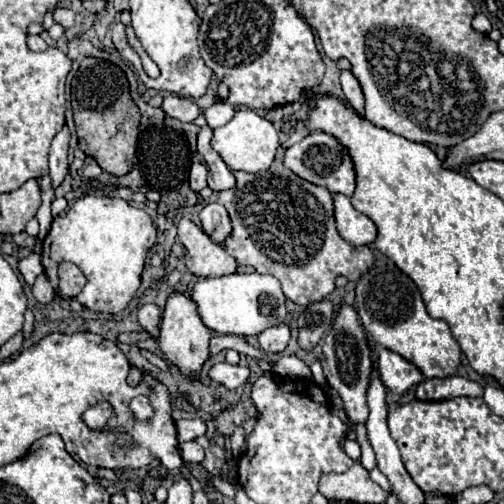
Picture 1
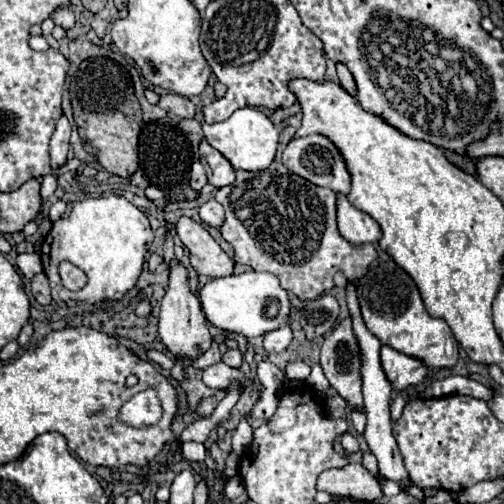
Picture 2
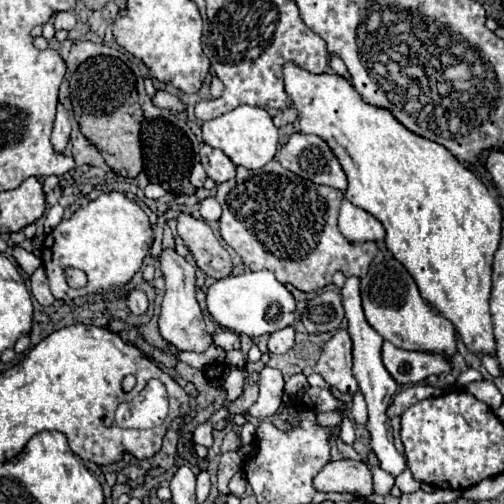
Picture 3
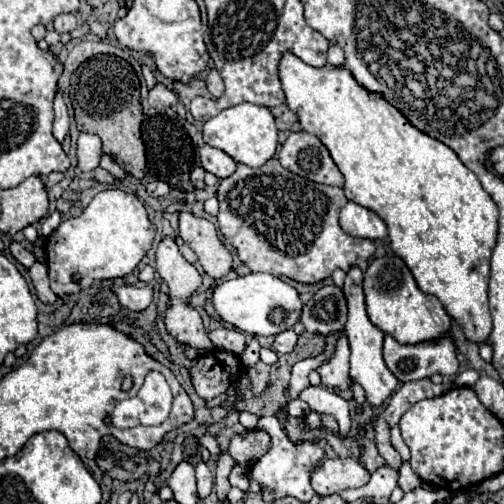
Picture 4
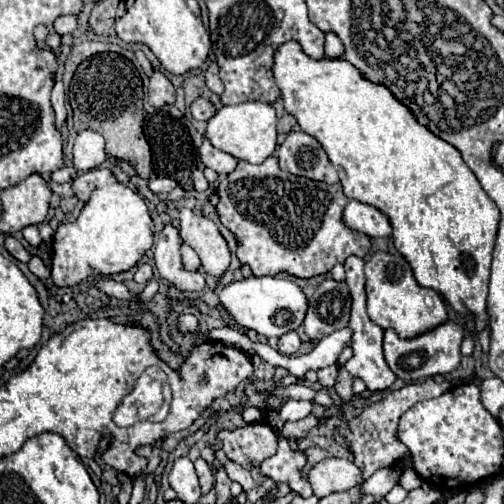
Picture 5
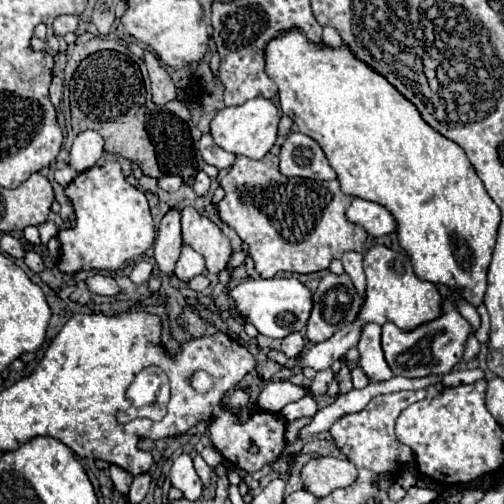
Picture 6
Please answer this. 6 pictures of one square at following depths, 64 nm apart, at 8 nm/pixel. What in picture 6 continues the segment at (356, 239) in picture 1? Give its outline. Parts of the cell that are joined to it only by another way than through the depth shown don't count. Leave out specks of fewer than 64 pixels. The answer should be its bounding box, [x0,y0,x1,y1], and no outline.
[346,198,396,238]

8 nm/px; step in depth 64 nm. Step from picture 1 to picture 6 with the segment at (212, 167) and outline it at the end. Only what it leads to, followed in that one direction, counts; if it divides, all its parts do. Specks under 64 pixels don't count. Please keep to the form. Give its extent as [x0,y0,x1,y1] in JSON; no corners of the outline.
[198,134,236,170]

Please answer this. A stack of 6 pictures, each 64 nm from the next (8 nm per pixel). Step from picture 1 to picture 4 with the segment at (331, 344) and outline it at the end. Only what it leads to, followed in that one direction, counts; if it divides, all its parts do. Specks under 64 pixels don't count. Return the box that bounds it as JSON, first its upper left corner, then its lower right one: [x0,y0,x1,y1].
[318,336,350,390]

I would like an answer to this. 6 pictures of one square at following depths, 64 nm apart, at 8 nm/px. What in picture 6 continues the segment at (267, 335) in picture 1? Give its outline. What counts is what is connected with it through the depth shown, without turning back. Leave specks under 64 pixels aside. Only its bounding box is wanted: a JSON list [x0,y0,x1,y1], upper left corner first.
[282,332,304,358]

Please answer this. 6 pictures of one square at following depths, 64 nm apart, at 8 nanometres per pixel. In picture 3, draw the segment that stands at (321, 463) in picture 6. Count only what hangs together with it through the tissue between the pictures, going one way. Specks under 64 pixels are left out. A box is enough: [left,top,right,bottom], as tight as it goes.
[314,460,372,496]

